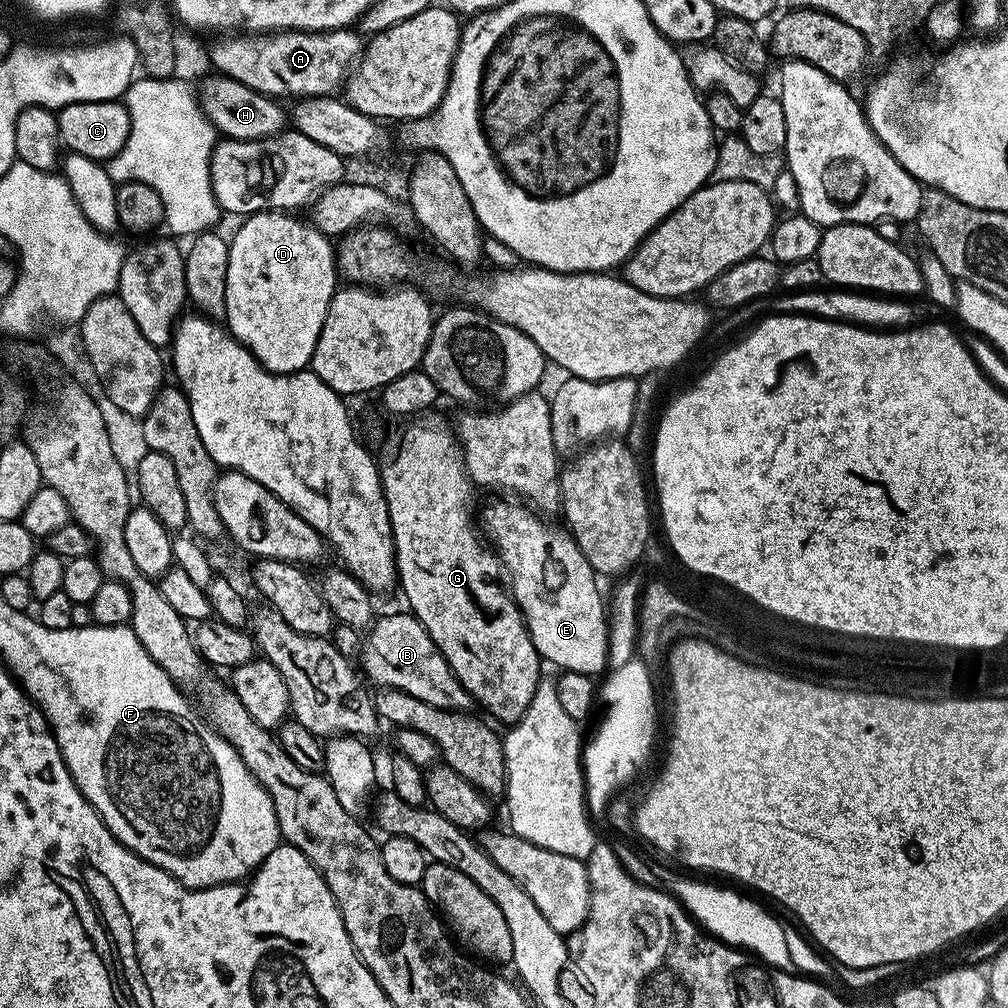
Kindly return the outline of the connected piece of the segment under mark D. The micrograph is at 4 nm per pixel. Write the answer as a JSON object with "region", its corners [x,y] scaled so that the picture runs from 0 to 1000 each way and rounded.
{"region":[[[282,208],[253,210],[228,234],[226,244],[221,313],[224,324],[240,344],[252,351],[254,358],[264,368],[275,371],[301,369],[309,362],[323,308],[335,285],[333,246],[330,239],[319,233],[313,222],[305,217],[297,218],[294,214],[297,213],[287,212]]]}

